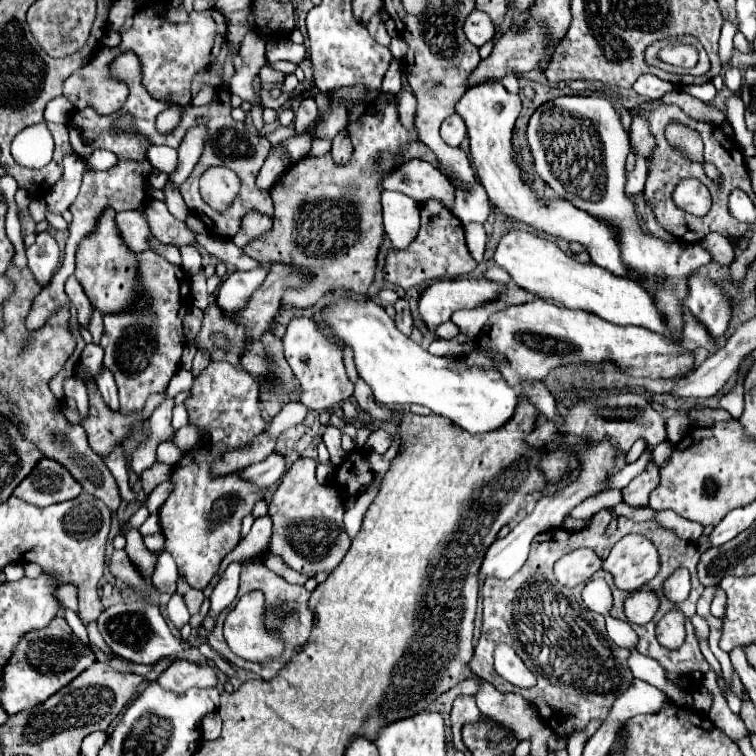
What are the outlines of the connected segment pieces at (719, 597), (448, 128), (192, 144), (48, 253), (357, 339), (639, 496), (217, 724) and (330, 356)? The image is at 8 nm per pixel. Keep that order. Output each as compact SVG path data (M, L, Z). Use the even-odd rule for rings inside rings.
M717 590L715 600L711 604L711 614L715 618L723 618L723 614L725 614L725 592L723 590Z
M453 114L441 124L441 138L445 144L459 146L465 140L465 136L467 136L467 130L465 130L465 122L461 120L461 116Z
M195 126L195 128L191 128L191 130L185 134L185 138L183 138L183 142L181 142L181 146L179 146L177 168L169 174L169 184L171 184L173 188L181 186L181 184L189 178L191 170L195 168L195 164L197 164L197 160L199 160L199 156L201 156L203 140L205 140L205 128L201 128L201 126Z
M41 232L25 252L29 268L37 276L37 282L41 286L49 284L49 276L53 276L53 272L59 268L59 246L55 238L47 232Z
M341 300L341 304L325 308L323 318L335 338L353 348L357 372L371 386L377 404L421 404L471 434L497 430L513 418L519 394L507 384L499 368L469 366L463 360L445 360L429 354L411 338L403 336L387 312L373 300Z
M647 446L645 448L649 452L649 464L645 468L645 472L641 472L637 478L633 478L623 490L623 502L629 504L631 508L643 508L649 504L649 494L657 488L659 484L659 468L653 462L653 448Z
M211 712L209 716L205 716L205 720L201 724L201 730L203 730L205 740L219 738L219 734L221 734L221 718L219 718L219 714Z
M297 316L287 324L287 332L283 336L285 360L291 366L297 382L301 384L299 402L309 410L325 410L353 396L353 384L349 382L343 366L341 344L319 328L319 324L311 316Z

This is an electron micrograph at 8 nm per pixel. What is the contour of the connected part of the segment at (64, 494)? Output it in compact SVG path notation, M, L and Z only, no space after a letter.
M45 458L41 464L37 464L37 470L33 470L25 482L15 488L13 494L31 504L51 506L73 500L81 494L81 490L81 484L67 472L65 466L51 458Z

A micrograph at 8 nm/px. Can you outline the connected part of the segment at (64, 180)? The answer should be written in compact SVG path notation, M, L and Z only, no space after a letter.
M69 154L63 159L63 176L53 184L51 192L45 196L51 212L65 212L77 198L86 169L85 161L77 154Z

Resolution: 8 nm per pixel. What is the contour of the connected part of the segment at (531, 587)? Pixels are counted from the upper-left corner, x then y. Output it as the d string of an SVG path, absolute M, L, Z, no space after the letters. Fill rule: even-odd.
M601 510L591 518L591 528L581 530L581 532L567 532L567 530L553 530L537 536L531 544L531 554L523 568L513 574L509 580L499 580L499 578L485 578L481 594L483 594L483 634L479 638L479 644L475 648L475 654L471 658L471 670L483 678L485 682L491 682L499 692L515 692L521 694L525 700L535 702L535 704L549 704L551 710L555 712L555 724L551 724L551 730L557 736L569 738L571 734L583 730L589 720L599 718L605 720L609 714L609 708L613 706L615 698L629 688L629 670L623 664L623 658L629 656L629 650L619 648L605 632L605 618L601 614L591 612L583 600L581 600L581 590L583 586L577 588L565 588L555 580L553 574L553 564L565 556L571 550L577 548L591 548L595 554L605 560L609 556L609 550L613 544L623 538L625 534L643 534L647 536L661 560L661 570L653 580L661 580L661 590L663 590L663 580L675 572L677 568L687 568L691 572L691 592L685 602L681 602L681 610L687 616L687 638L685 644L677 650L667 650L657 642L655 636L655 626L661 620L661 616L667 614L675 604L661 594L661 608L653 616L651 622L645 626L633 624L637 636L641 638L641 646L649 646L649 650L659 650L659 664L665 666L669 672L669 678L680 689L692 691L702 684L703 676L710 670L710 665L703 658L697 638L695 638L695 628L691 624L691 616L695 614L695 604L703 592L703 586L697 580L697 562L699 562L699 550L697 546L693 548L691 542L681 540L675 536L673 530L667 530L659 526L655 520L649 522L633 522L629 518L617 518L617 532L607 538L605 530L611 522L609 510ZM497 644L511 644L517 648L519 656L527 662L527 666L533 670L537 676L537 686L533 688L517 688L509 682L505 682L499 674L493 670L493 650Z

